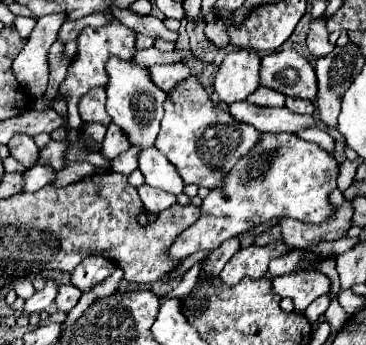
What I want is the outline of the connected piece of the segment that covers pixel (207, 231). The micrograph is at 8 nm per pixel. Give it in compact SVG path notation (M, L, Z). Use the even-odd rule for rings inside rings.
M262 133L260 143L226 175L226 185L208 193L200 205L198 221L174 239L166 255L170 259L184 259L200 249L218 249L222 241L274 217L292 217L318 225L318 221L330 217L332 203L328 201L328 193L336 189L336 177L338 163L320 145L308 143L294 133Z

